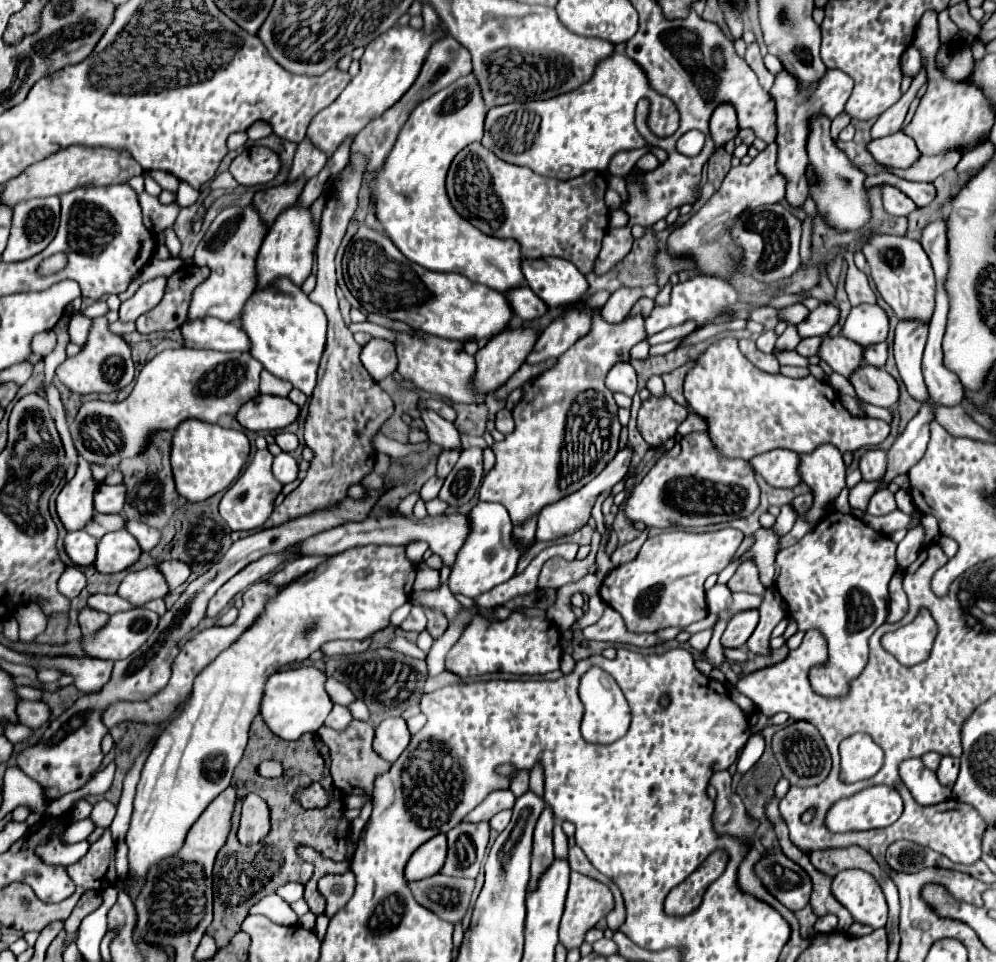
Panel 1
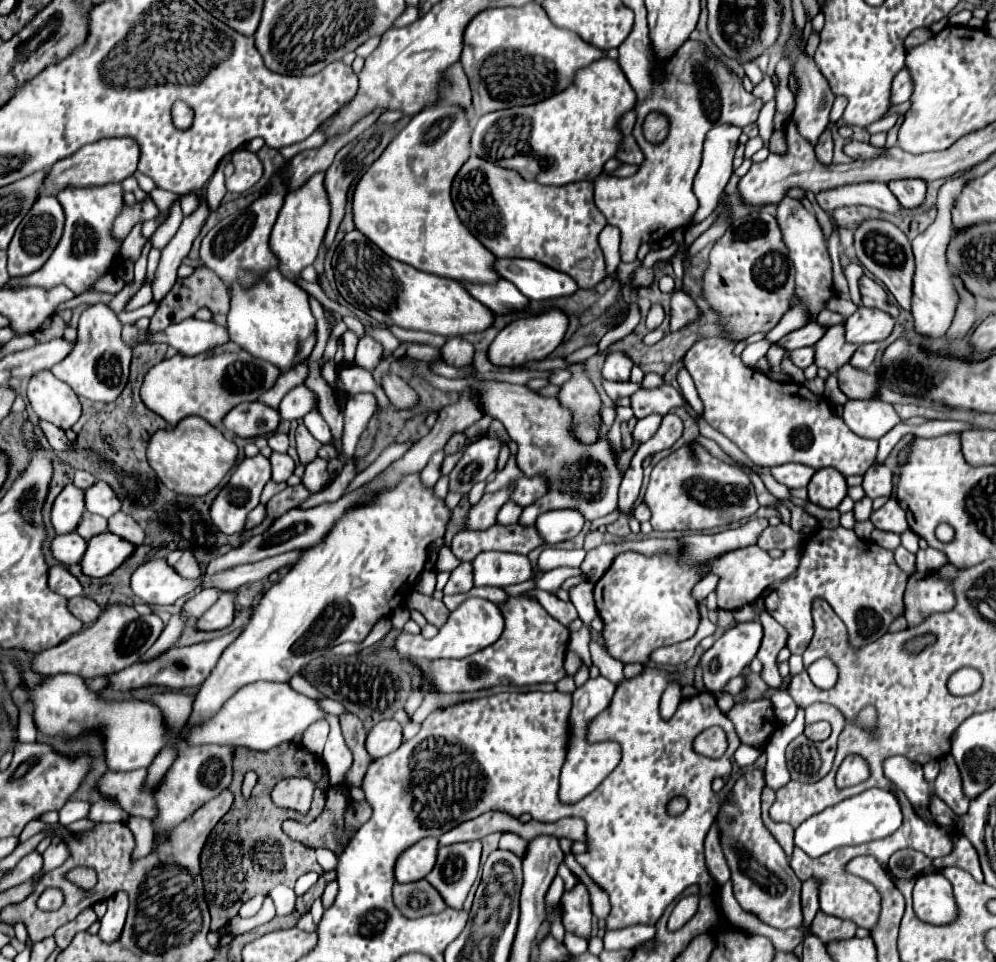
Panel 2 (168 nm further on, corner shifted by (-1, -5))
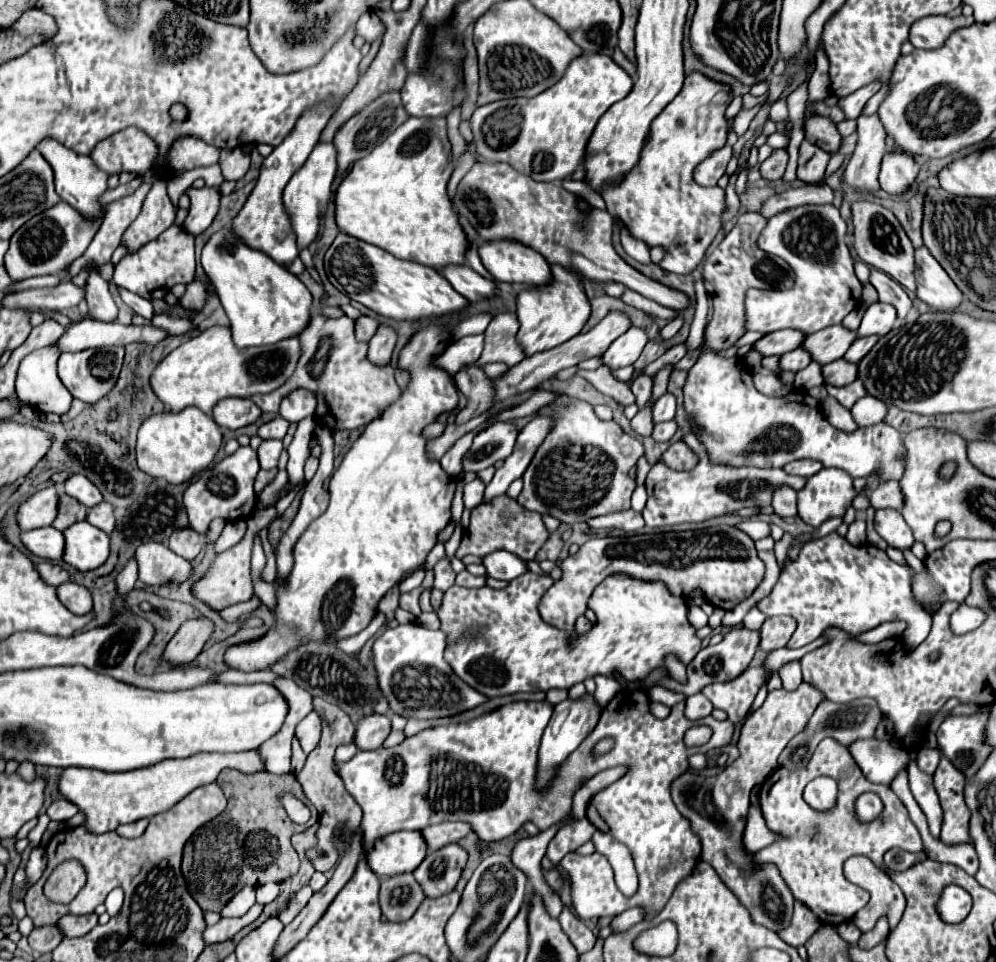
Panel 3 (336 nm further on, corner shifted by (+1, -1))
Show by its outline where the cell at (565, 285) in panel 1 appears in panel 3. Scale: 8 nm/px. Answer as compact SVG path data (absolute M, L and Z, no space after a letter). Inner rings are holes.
M515 239L483 241L479 245L479 257L497 281L525 283L529 287L551 281L551 269L545 257Z

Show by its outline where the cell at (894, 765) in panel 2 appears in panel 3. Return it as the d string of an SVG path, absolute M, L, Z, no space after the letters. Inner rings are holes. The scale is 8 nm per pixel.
M857 739L847 749L863 775L873 783L889 785L897 775L897 769L905 769L905 761L909 761L905 749L891 747L887 739Z

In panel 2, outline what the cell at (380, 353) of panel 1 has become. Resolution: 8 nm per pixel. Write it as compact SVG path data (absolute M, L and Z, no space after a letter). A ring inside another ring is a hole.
M365 335L359 345L357 345L357 355L355 355L355 363L367 371L377 369L377 365L383 361L383 347L381 343L373 341L373 337Z

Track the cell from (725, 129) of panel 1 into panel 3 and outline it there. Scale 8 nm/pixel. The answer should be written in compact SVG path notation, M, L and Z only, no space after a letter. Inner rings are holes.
M725 145L723 149L713 153L713 157L707 157L701 165L697 165L697 169L693 173L695 181L703 187L715 187L717 181L723 177L729 159L731 159L731 147Z

